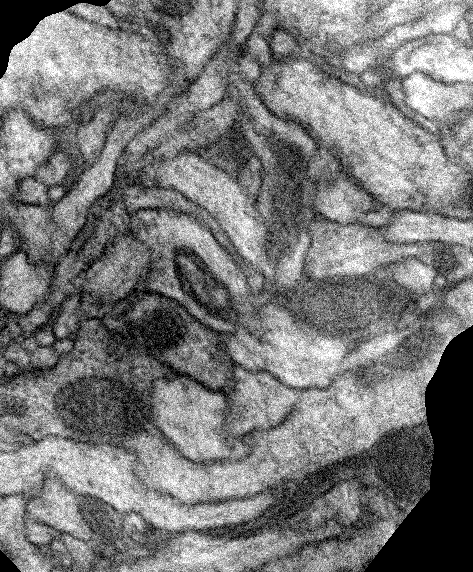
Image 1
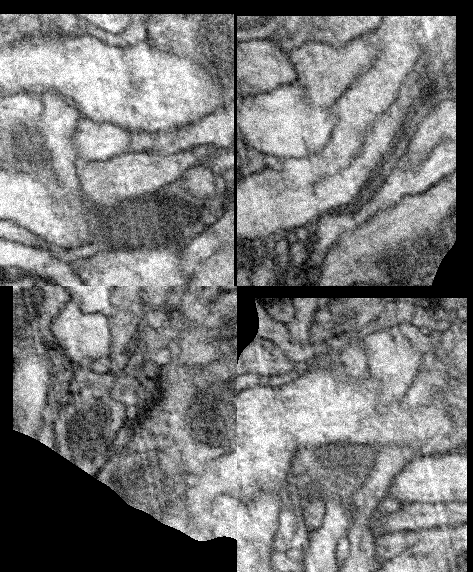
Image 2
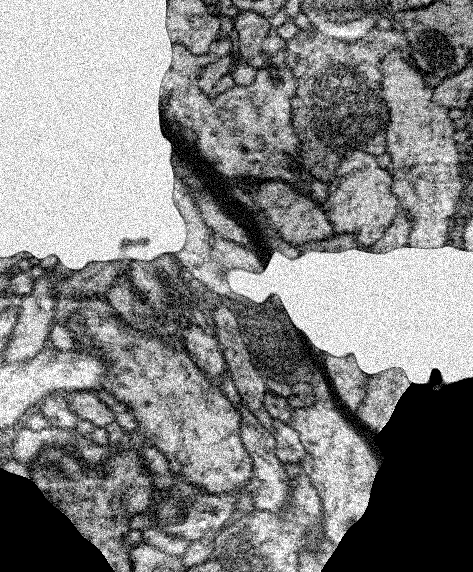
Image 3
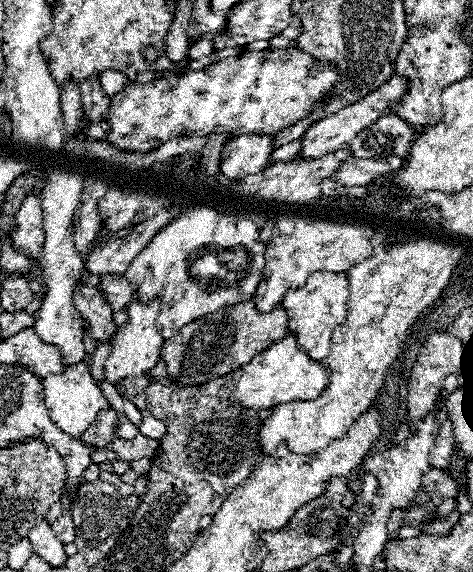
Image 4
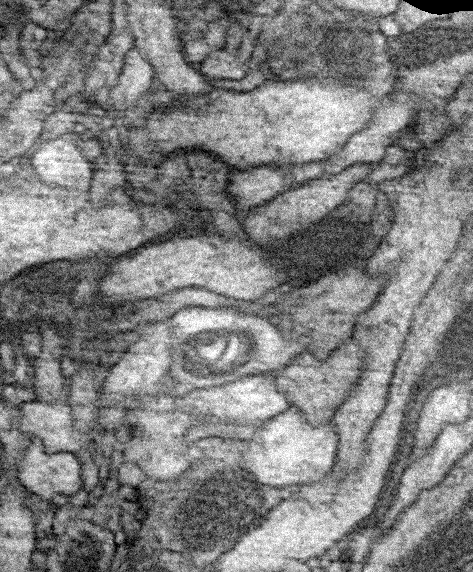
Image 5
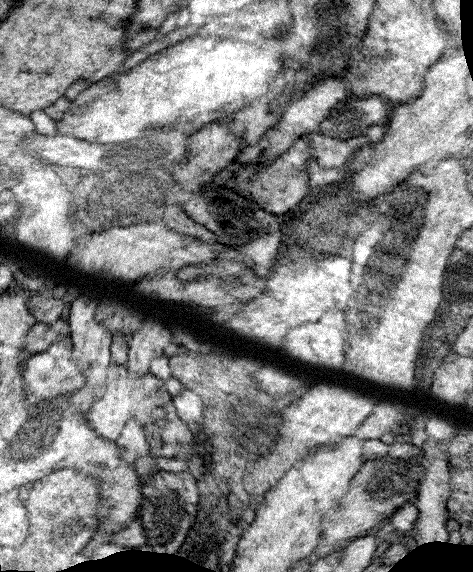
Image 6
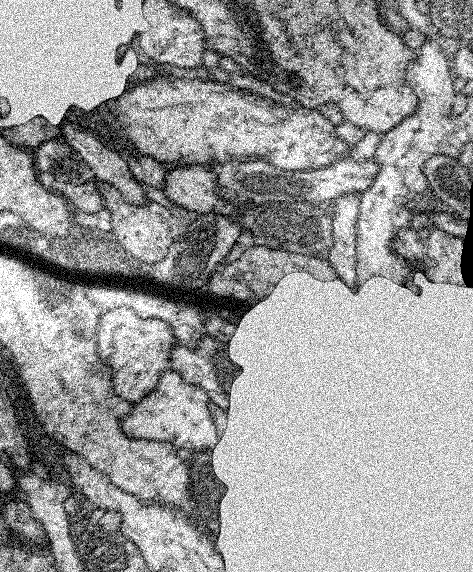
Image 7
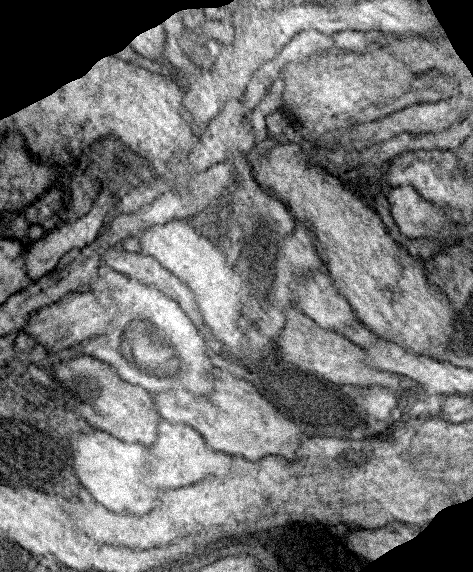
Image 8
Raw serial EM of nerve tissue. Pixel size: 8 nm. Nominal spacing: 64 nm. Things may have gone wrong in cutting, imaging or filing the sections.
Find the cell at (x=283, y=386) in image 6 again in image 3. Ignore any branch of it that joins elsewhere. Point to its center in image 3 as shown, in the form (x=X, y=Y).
(x=359, y=201)

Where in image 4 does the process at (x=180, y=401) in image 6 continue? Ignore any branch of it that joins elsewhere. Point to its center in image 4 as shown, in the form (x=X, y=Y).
(x=151, y=428)

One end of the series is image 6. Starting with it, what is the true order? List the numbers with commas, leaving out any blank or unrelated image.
6, 7, 4, 1, 8, 2, 5, 3

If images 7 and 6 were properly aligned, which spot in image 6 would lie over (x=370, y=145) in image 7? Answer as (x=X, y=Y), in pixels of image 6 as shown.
(x=39, y=121)

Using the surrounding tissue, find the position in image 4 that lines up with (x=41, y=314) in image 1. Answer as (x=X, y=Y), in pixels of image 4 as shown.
(x=106, y=413)

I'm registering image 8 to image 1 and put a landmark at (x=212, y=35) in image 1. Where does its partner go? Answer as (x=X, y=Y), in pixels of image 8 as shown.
(x=223, y=97)

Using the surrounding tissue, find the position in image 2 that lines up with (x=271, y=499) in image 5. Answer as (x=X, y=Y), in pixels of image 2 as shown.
(x=257, y=163)

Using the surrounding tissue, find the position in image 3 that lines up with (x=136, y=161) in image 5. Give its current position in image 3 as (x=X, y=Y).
(x=87, y=275)

